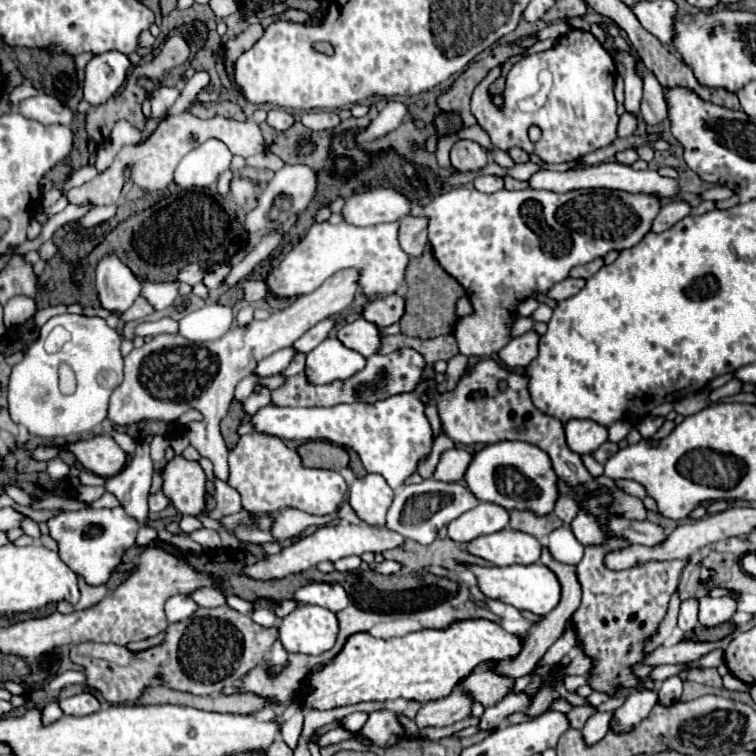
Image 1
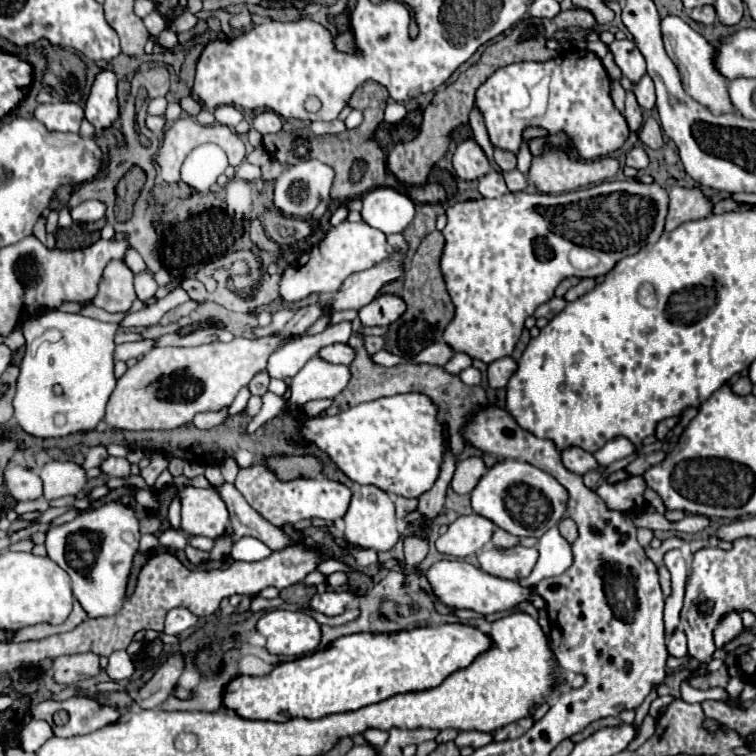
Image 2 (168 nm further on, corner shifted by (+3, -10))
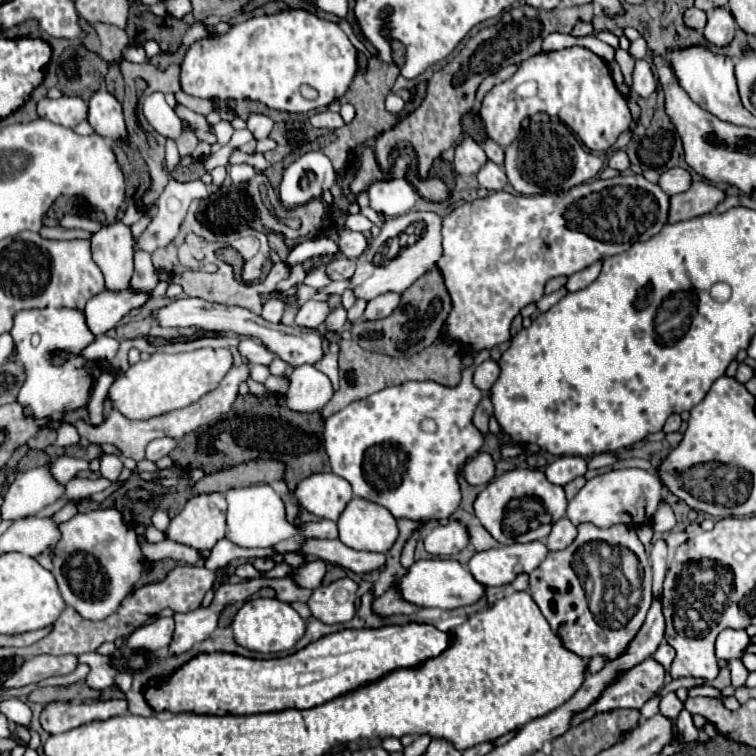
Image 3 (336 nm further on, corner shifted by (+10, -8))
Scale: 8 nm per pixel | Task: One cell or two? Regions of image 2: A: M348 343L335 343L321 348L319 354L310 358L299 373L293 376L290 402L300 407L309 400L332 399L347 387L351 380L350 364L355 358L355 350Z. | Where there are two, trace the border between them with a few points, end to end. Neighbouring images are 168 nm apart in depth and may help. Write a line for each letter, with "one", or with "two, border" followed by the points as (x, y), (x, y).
A: two, border (317, 355), (331, 363), (349, 365)

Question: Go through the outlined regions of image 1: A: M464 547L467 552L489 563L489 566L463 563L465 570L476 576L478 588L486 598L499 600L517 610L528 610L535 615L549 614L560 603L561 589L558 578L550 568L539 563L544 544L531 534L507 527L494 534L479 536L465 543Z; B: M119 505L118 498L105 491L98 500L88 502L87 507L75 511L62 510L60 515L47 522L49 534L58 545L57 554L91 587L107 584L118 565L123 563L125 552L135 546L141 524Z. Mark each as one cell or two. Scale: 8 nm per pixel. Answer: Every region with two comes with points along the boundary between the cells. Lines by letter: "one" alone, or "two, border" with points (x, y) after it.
A: two, border (538, 563), (503, 566), (489, 565)
B: two, border (118, 505), (98, 508), (87, 507)

